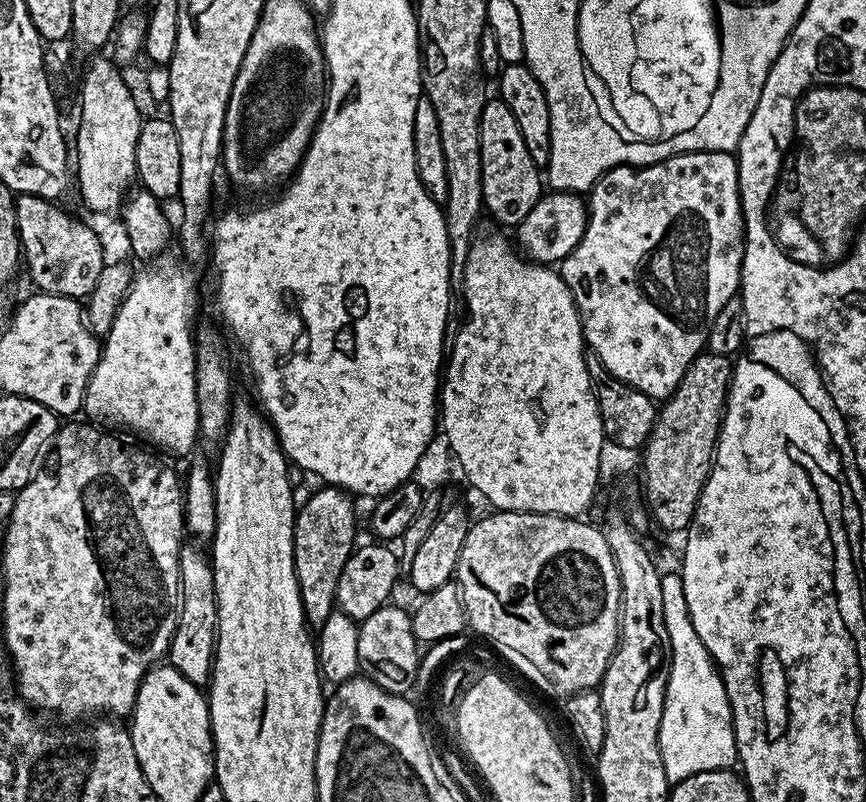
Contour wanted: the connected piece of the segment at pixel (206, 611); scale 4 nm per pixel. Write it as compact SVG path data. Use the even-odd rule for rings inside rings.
M196 548L180 550L180 616L168 647L167 663L190 683L204 686L212 674L212 662L216 659L216 623L218 606L209 557Z

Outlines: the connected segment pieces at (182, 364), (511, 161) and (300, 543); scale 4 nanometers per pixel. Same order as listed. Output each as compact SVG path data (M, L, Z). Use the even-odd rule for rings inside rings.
M164 262L149 263L141 267L144 268L141 272L135 273L113 324L103 337L100 361L86 386L82 412L89 416L85 417L93 425L105 430L119 430L121 433L133 432L137 441L155 446L161 453L173 452L176 456L184 456L192 447L197 447L200 431L196 401L194 323L192 324L192 319L196 316L196 280L183 268L183 263L160 263Z
M490 98L484 103L480 119L480 153L482 154L482 194L487 215L492 215L500 224L515 226L534 210L542 195L542 172L530 158L530 150L526 150L526 142L522 142L522 130L518 130L518 121L510 114L510 106L498 98Z
M320 486L320 489L299 505L294 526L294 574L298 582L298 590L302 598L304 619L313 629L319 630L330 618L330 614L337 611L336 591L338 578L342 578L342 570L357 547L356 540L356 508L352 505L353 497L349 493L335 486Z

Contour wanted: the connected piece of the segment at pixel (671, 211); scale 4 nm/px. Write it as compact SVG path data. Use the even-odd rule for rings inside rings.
M681 152L668 160L660 160L656 164L645 164L640 167L623 164L605 172L592 185L586 196L588 206L588 225L582 234L582 242L574 246L574 250L559 265L558 271L563 276L566 286L580 312L580 325L584 328L585 345L598 358L602 358L602 366L614 374L631 388L637 388L654 402L663 402L674 394L678 382L682 382L682 374L686 374L686 366L694 362L694 358L705 351L708 328L718 317L722 306L728 299L737 295L740 290L740 271L744 257L744 215L740 205L740 187L738 186L738 166L736 157L730 152Z

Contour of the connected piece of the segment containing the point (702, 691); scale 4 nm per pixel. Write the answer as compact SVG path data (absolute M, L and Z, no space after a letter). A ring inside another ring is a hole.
M665 571L662 582L662 615L666 618L666 634L670 634L672 665L668 667L668 685L660 723L660 753L662 766L666 770L669 785L682 782L694 774L702 774L719 768L731 769L737 763L736 735L732 729L732 707L726 694L724 679L716 667L711 654L706 650L702 638L694 630L690 610L686 606L686 590L679 571Z

